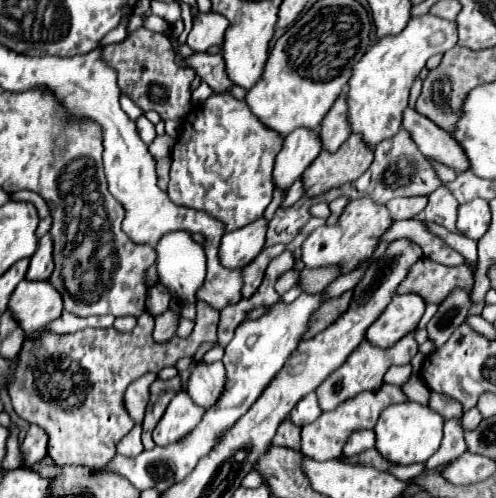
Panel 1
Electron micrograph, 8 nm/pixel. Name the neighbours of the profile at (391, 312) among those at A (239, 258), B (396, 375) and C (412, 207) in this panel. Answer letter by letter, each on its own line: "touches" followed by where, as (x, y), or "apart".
A: apart
B: apart
C: apart

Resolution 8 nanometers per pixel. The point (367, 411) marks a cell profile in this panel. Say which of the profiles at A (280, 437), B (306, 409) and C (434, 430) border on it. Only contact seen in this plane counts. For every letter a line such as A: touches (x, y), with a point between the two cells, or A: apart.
A: touches (299, 439)
B: touches (313, 420)
C: touches (385, 408)

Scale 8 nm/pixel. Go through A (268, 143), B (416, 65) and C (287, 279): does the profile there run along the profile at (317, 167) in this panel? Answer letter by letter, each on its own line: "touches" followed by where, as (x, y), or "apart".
A: apart
B: touches (362, 139)
C: apart

